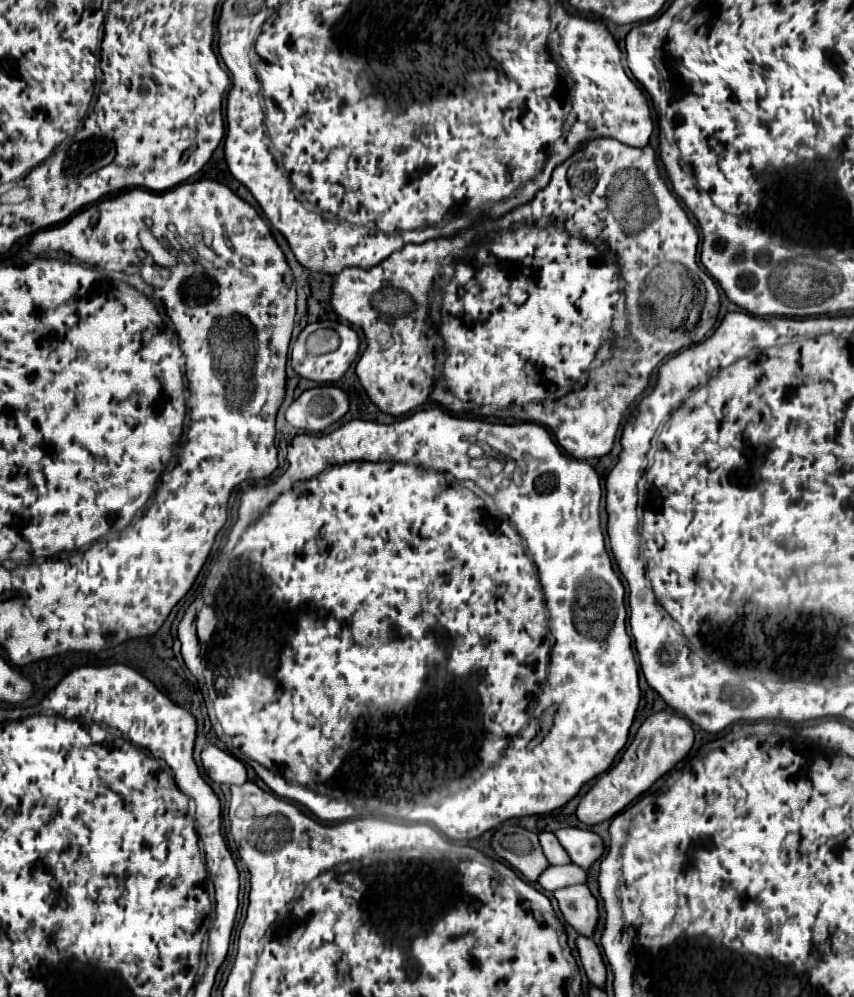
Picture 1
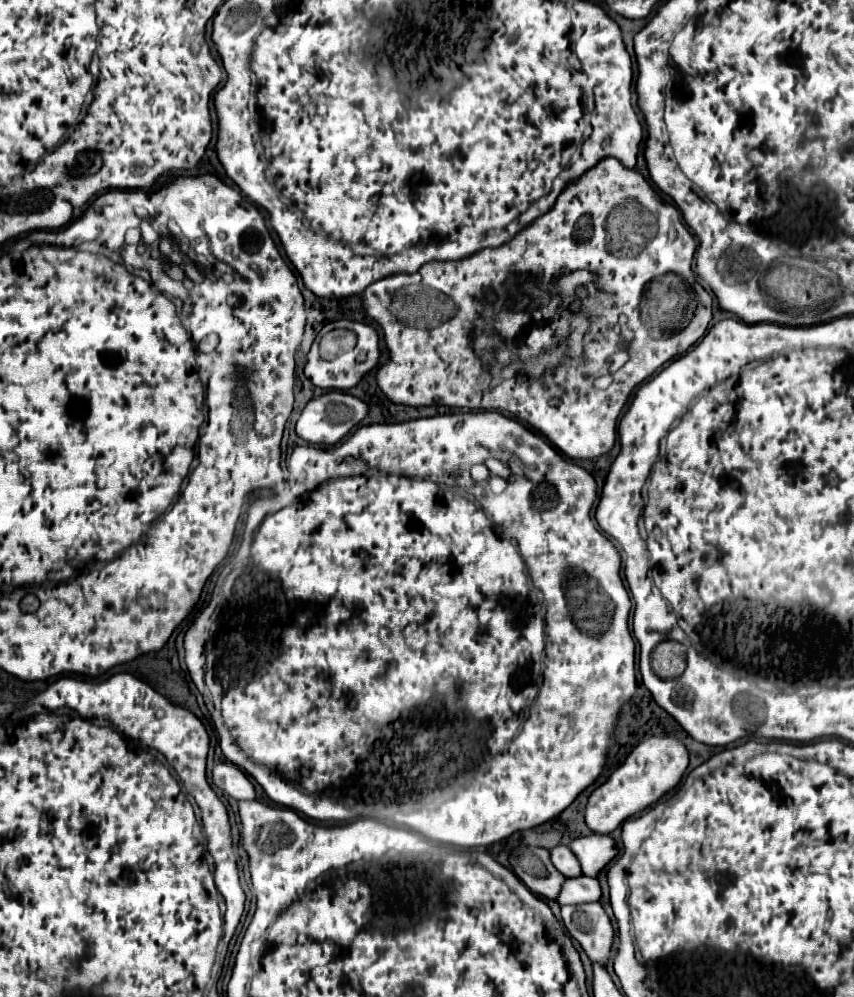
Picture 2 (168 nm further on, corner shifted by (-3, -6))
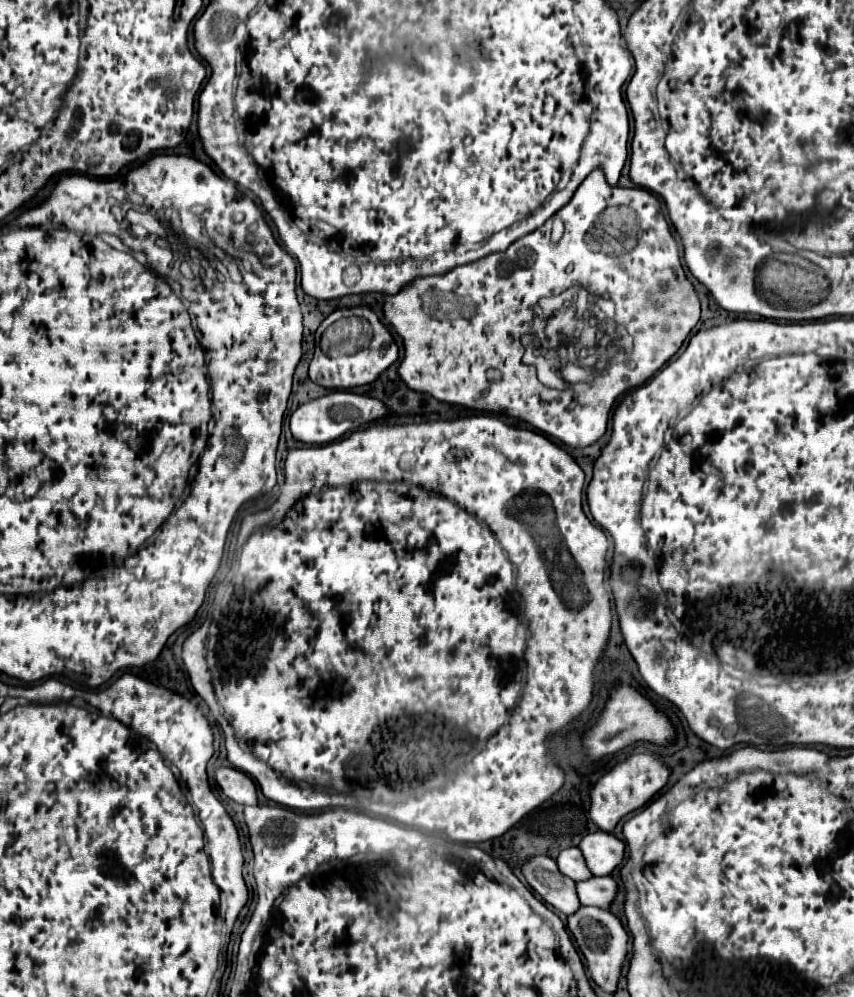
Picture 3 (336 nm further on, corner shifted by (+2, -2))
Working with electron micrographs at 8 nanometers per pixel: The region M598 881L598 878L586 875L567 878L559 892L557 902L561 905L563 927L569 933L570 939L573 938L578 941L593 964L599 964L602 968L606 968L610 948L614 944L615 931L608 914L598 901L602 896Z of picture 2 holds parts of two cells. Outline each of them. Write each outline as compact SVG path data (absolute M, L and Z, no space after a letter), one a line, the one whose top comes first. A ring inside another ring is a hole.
M586 875L567 878L557 899L558 904L578 905L588 902L599 902L602 896L598 878Z
M599 902L561 906L563 927L570 939L578 941L593 964L606 968L615 931Z

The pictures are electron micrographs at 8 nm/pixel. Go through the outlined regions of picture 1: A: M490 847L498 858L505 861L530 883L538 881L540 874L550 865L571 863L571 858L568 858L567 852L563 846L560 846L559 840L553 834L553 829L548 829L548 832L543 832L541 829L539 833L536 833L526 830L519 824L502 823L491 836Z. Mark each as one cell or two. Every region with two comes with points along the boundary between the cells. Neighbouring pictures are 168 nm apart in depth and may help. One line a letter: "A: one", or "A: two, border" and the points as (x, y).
A: two, border (538, 833), (537, 839), (542, 853), (550, 864)

